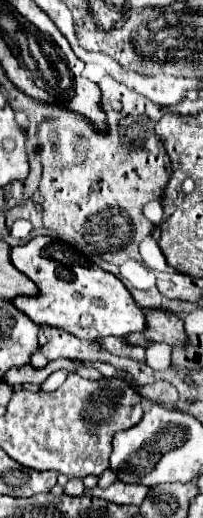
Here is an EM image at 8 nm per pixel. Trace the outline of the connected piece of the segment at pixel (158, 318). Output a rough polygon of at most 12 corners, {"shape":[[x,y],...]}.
{"shape":[[147,313],[147,327],[127,337],[131,345],[187,345],[175,313]]}

